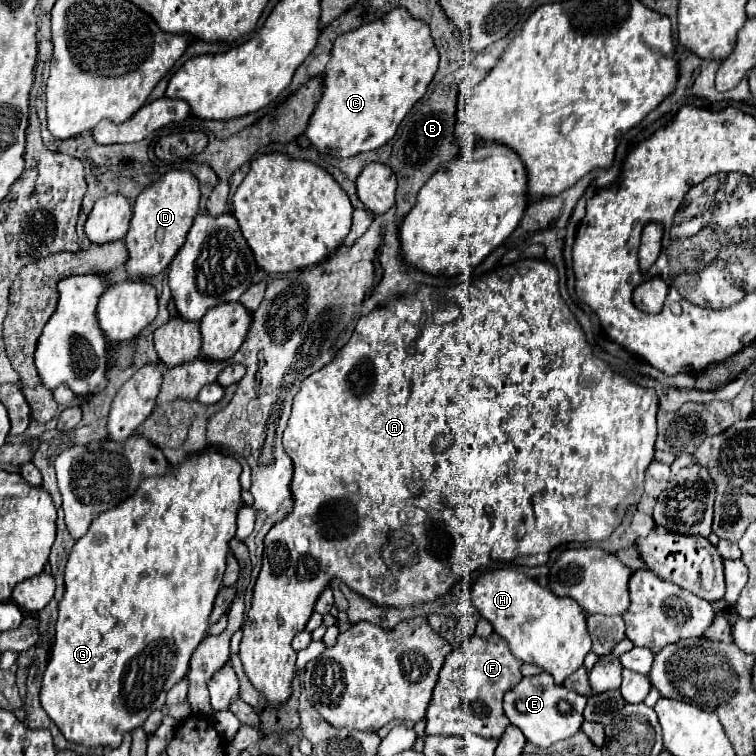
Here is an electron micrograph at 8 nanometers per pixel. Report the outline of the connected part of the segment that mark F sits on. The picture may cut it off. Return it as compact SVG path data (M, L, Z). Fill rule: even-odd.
M491 633L487 639L471 635L463 645L455 647L445 659L439 673L439 681L433 689L433 697L427 709L427 735L483 735L499 739L509 727L509 719L503 711L503 695L515 687L523 675L521 665L511 649L499 635Z

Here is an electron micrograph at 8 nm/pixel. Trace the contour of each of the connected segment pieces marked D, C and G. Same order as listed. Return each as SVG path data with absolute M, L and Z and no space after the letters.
M169 171L157 183L147 187L133 203L131 227L125 235L129 279L145 279L163 273L173 261L179 247L185 243L193 217L199 211L199 183L189 171Z
M393 9L383 19L361 25L355 31L343 33L335 39L331 59L323 71L323 95L309 119L305 137L313 149L319 153L329 151L331 157L345 159L359 155L363 151L373 151L385 145L397 131L403 117L411 107L425 95L427 85L431 83L439 63L439 53L435 49L429 25L419 19L413 19L407 9Z
M217 449L199 451L197 455L179 463L177 467L171 467L171 471L165 477L145 479L141 487L117 509L109 509L97 515L89 531L81 539L77 539L77 543L73 545L65 567L65 595L59 603L59 617L55 623L55 641L51 647L49 663L41 685L41 705L47 711L47 715L53 719L53 723L61 729L67 741L79 743L85 747L111 747L111 749L119 747L125 733L143 725L151 711L165 707L167 691L175 683L179 683L179 679L185 677L189 669L191 653L195 651L195 647L199 645L199 641L205 637L209 629L209 615L213 609L213 601L217 591L223 585L229 539L235 537L235 529L237 529L235 517L237 517L237 509L243 505L239 475L241 475L241 465L233 457L227 457Z

